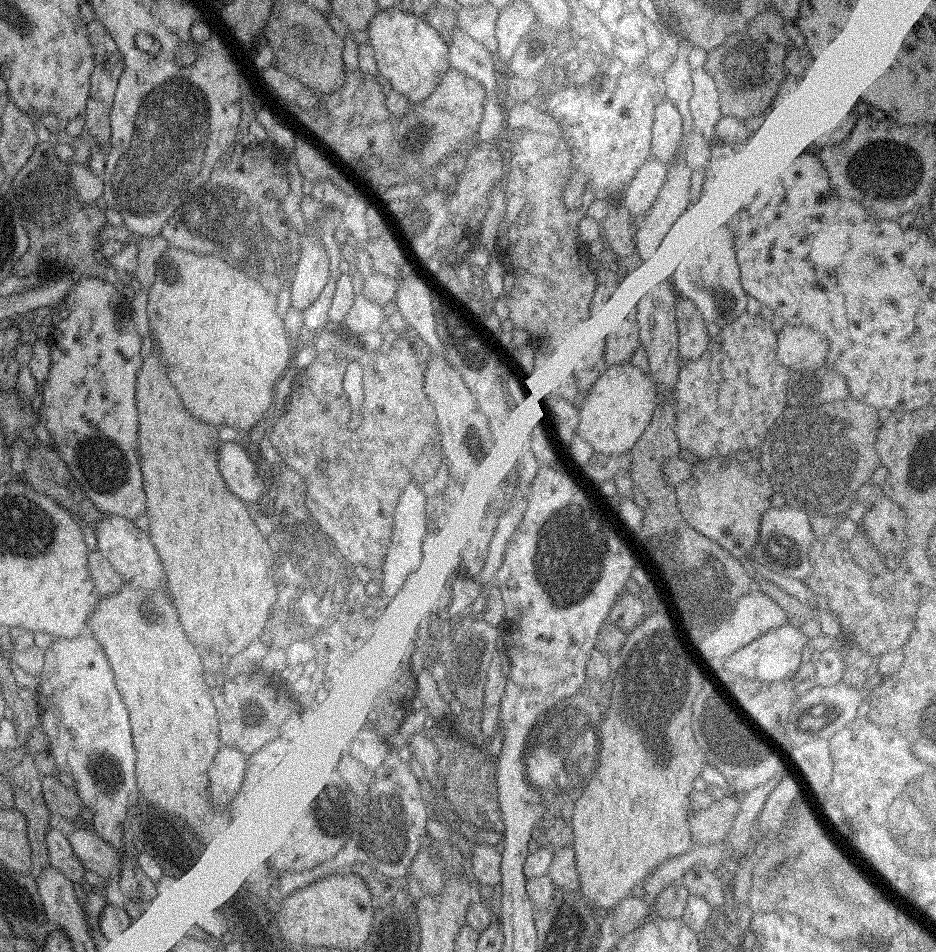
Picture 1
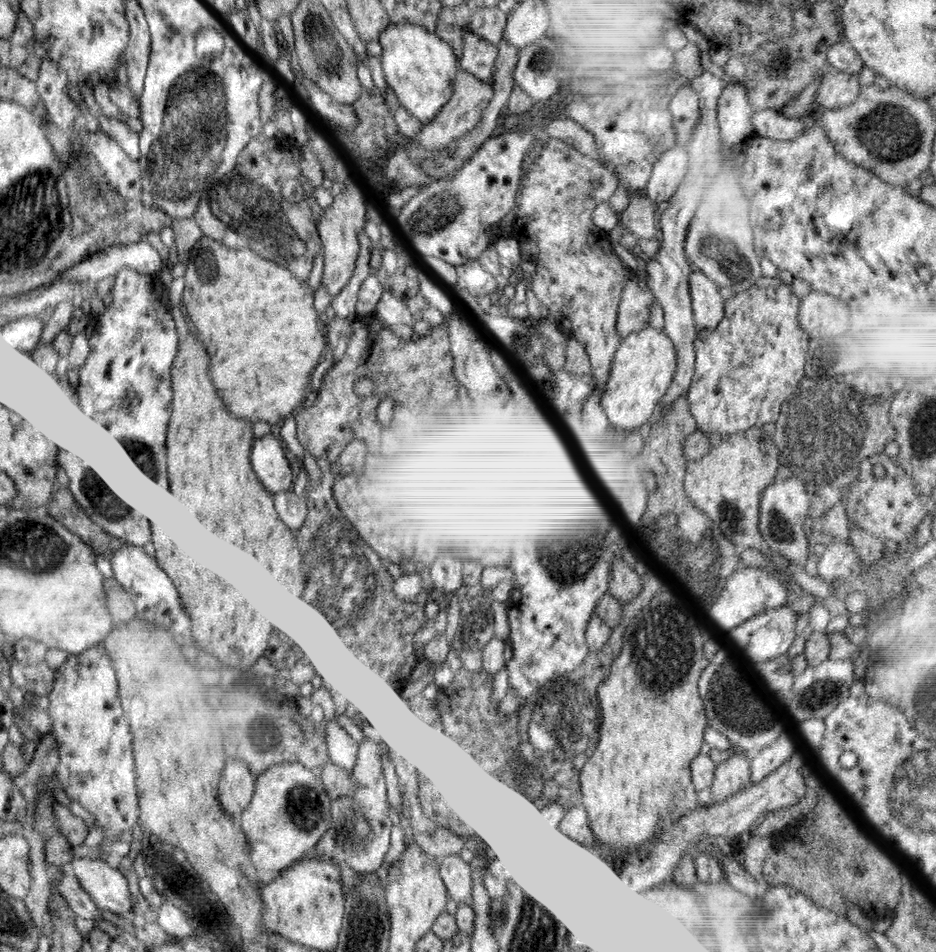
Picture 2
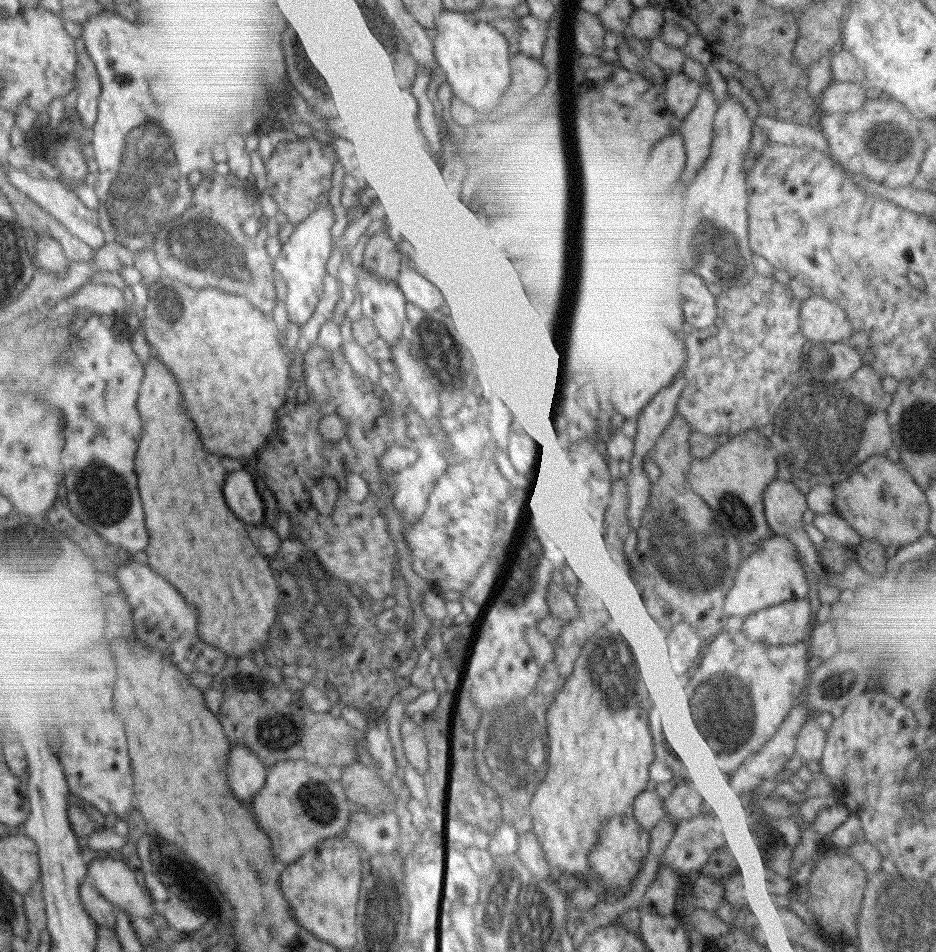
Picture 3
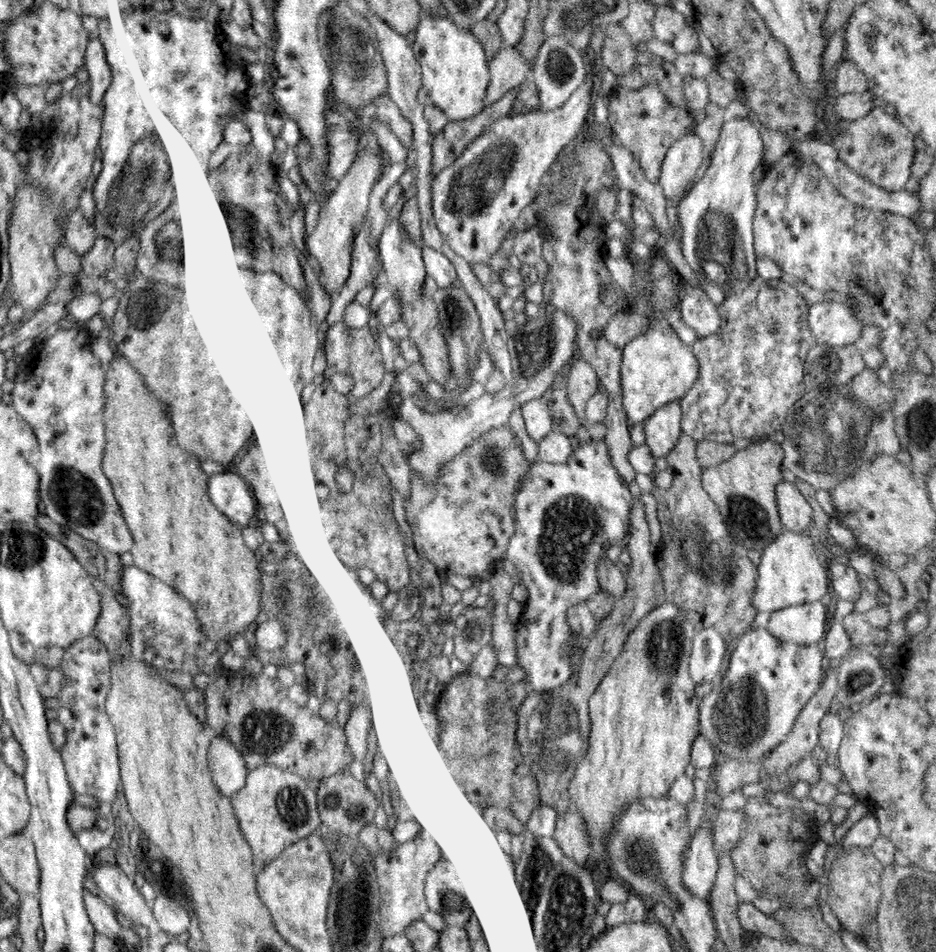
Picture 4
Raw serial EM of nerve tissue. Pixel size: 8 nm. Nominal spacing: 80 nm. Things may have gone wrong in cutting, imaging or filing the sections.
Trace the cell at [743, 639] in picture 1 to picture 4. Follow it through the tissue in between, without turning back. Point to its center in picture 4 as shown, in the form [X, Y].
[790, 574]

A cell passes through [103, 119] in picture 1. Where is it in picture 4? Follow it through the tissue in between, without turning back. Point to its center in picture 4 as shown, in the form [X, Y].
[100, 74]

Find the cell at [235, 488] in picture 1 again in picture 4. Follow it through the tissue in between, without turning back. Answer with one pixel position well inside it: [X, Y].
[232, 494]

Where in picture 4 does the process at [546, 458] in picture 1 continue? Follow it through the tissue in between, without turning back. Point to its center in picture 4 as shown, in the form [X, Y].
[537, 419]

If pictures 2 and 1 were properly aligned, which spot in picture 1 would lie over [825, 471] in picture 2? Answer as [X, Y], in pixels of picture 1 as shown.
[820, 499]

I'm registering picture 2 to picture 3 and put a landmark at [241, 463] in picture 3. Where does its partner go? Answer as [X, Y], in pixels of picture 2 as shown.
[273, 427]

